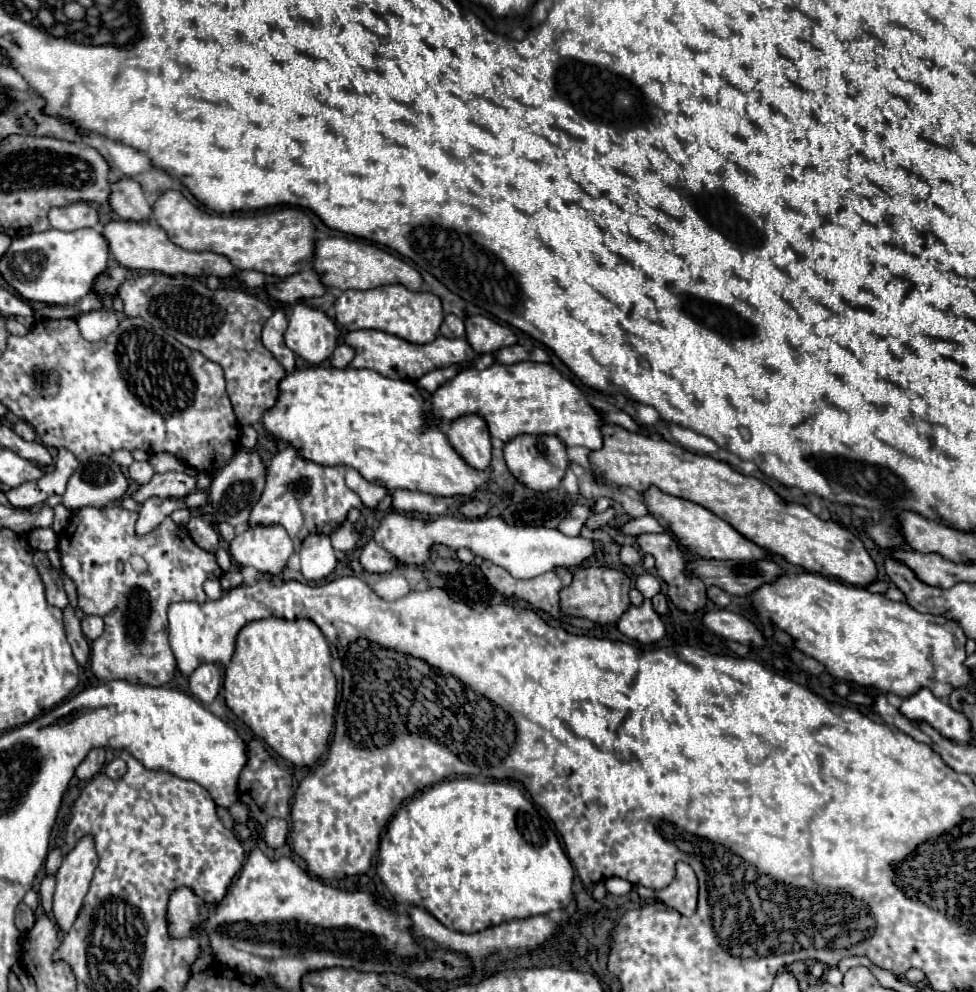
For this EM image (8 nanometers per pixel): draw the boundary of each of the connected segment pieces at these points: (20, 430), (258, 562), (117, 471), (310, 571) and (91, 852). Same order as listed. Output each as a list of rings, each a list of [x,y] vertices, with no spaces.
[[[18,421],[18,423],[14,425],[14,431],[16,431],[24,441],[34,441],[34,439],[36,439],[36,433],[34,433],[32,425],[28,425],[26,421]]]
[[[248,525],[236,533],[228,551],[238,565],[250,565],[270,575],[280,573],[294,553],[282,525]]]
[[[94,455],[78,465],[66,485],[64,507],[70,511],[82,507],[106,507],[116,503],[128,491],[122,469],[108,455]]]
[[[308,535],[300,549],[300,571],[308,581],[328,577],[336,567],[336,553],[328,535]]]
[[[82,837],[82,841],[78,841],[78,845],[64,857],[62,867],[56,873],[54,893],[54,921],[62,933],[68,933],[76,921],[96,865],[98,855],[92,837]]]

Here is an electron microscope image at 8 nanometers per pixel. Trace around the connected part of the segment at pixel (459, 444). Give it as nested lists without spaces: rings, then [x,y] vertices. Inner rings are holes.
[[[464,415],[452,421],[448,431],[450,445],[472,465],[474,469],[490,467],[490,433],[488,425],[480,415]]]

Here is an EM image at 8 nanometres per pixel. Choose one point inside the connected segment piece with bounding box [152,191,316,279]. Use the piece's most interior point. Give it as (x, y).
(281, 242)

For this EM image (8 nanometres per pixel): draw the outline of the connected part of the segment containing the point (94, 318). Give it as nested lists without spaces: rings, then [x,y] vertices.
[[[98,309],[98,311],[88,311],[78,315],[76,323],[84,339],[100,341],[118,327],[118,317],[112,309]]]

